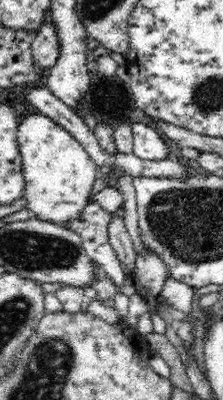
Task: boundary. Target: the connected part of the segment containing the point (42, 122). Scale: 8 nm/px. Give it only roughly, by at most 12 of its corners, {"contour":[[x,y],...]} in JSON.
{"contour":[[42,111],[19,123],[26,208],[68,229],[99,167]]}

